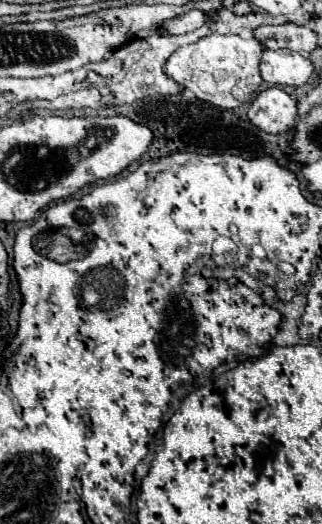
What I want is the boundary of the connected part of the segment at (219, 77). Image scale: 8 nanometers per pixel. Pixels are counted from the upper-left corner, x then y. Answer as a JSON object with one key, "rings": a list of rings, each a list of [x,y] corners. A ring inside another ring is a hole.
{"rings":[[[212,33],[198,39],[192,45],[180,47],[166,63],[166,73],[182,87],[196,93],[198,99],[214,103],[224,109],[236,109],[238,105],[252,99],[252,95],[262,85],[260,59],[264,45],[256,39],[244,39],[240,35],[220,35]]]}

